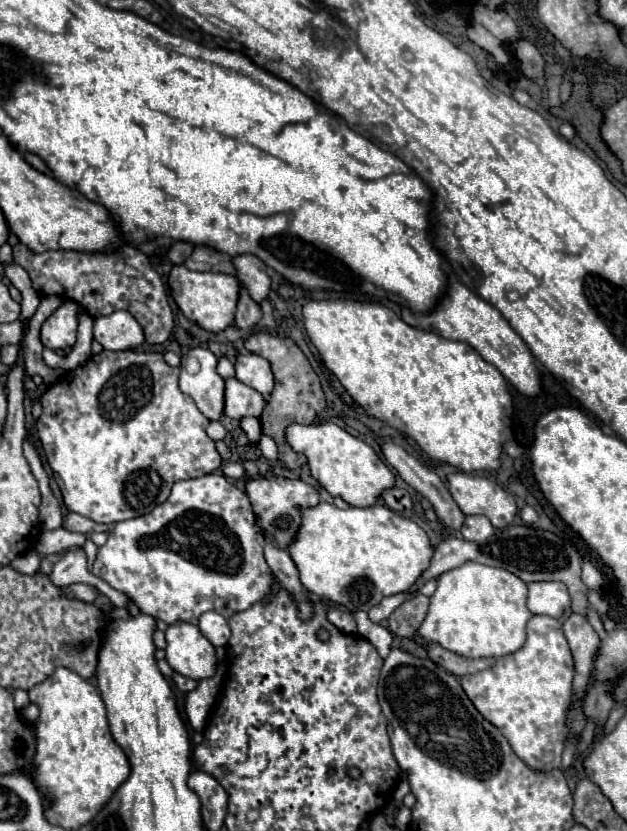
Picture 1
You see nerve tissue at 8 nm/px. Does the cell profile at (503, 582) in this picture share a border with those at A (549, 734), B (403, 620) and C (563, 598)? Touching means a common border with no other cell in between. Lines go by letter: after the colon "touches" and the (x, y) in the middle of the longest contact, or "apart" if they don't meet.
A: touches (522, 645)
B: touches (423, 620)
C: touches (526, 600)

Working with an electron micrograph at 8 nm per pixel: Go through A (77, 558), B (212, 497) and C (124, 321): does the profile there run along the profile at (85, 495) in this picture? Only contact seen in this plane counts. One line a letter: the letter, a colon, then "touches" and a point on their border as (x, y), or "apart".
A: apart
B: touches (166, 497)
C: touches (122, 350)

